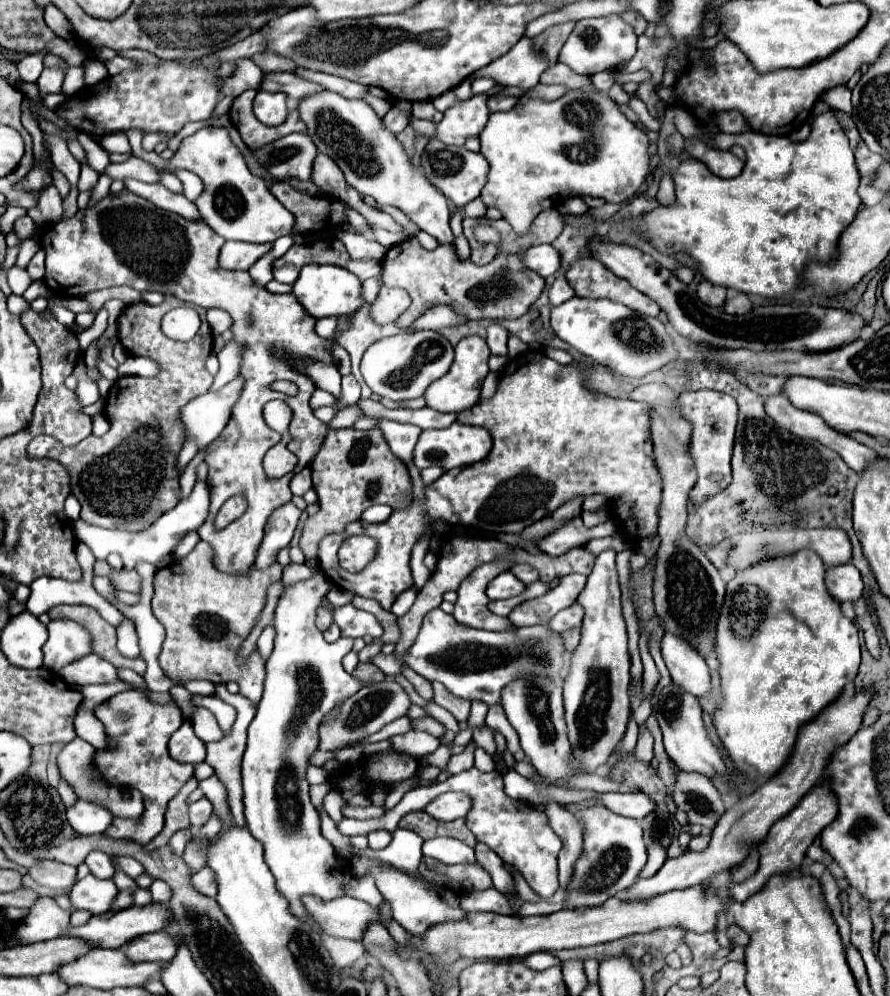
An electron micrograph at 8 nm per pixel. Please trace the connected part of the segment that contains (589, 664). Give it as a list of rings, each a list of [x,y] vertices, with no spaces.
[[[612,550],[601,552],[595,558],[593,572],[587,576],[587,584],[577,598],[577,604],[583,606],[585,616],[581,624],[581,640],[571,654],[571,670],[563,686],[569,742],[573,746],[573,756],[581,760],[581,770],[587,774],[607,762],[627,728],[631,714],[631,662],[627,652],[625,620],[621,614],[621,590],[615,559],[616,553]]]

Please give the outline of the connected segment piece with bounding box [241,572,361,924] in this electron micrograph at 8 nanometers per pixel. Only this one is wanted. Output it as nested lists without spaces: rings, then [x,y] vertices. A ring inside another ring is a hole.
[[[315,574],[309,580],[297,582],[291,588],[287,588],[279,604],[275,608],[275,648],[267,660],[267,678],[265,678],[265,692],[259,702],[257,714],[248,727],[247,750],[243,754],[241,764],[241,776],[245,774],[245,818],[247,828],[253,834],[255,840],[263,844],[265,850],[265,864],[269,866],[271,874],[277,880],[277,890],[289,900],[289,910],[293,916],[299,916],[299,920],[309,920],[313,924],[313,918],[305,912],[305,906],[301,904],[303,896],[319,896],[321,900],[333,900],[337,896],[347,896],[347,886],[355,878],[353,868],[345,866],[345,860],[339,858],[333,850],[333,846],[323,838],[321,834],[321,820],[317,810],[313,808],[309,800],[309,784],[305,780],[305,768],[309,766],[309,754],[317,748],[319,742],[319,724],[321,718],[339,702],[349,696],[353,696],[361,682],[355,680],[351,674],[347,674],[341,666],[343,656],[353,648],[351,638],[339,638],[337,642],[329,644],[325,642],[323,634],[317,630],[315,619],[317,611],[317,598],[323,598],[331,588],[331,582],[325,574]]]

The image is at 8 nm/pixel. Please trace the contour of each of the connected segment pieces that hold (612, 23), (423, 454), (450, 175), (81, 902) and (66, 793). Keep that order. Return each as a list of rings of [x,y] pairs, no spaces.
[[[611,14],[605,18],[579,20],[559,54],[559,62],[565,62],[577,74],[591,76],[601,70],[615,70],[623,60],[631,60],[635,50],[637,50],[637,36],[633,28],[627,22],[623,22],[619,14]]]
[[[453,422],[449,428],[443,428],[443,430],[421,432],[419,442],[415,446],[415,454],[413,454],[413,464],[419,470],[427,466],[441,466],[443,470],[449,470],[449,468],[467,466],[471,462],[479,462],[489,454],[489,450],[491,450],[491,436],[485,428]]]
[[[431,138],[425,146],[425,152],[421,156],[421,166],[425,170],[425,176],[427,180],[439,188],[445,198],[457,206],[457,208],[463,208],[469,200],[477,198],[481,188],[485,186],[485,176],[487,176],[487,160],[481,156],[481,154],[475,154],[475,152],[469,152],[467,148],[459,148],[459,146],[449,146],[437,138]]]
[[[87,874],[71,890],[71,904],[77,910],[89,910],[91,914],[103,914],[113,910],[117,898],[117,886],[113,880],[101,880],[93,874]]]
[[[64,780],[60,781],[58,793],[62,801],[64,801],[67,806],[71,806],[71,804],[73,804],[77,798],[72,787]]]

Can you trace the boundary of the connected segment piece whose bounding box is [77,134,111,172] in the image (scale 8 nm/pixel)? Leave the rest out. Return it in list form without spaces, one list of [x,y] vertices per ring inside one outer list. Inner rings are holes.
[[[79,134],[77,140],[81,142],[81,146],[83,146],[85,152],[87,152],[87,162],[89,162],[89,166],[93,166],[97,172],[103,172],[103,170],[107,168],[107,164],[111,162],[111,160],[109,160],[109,154],[107,154],[91,136],[87,136],[87,134]]]

